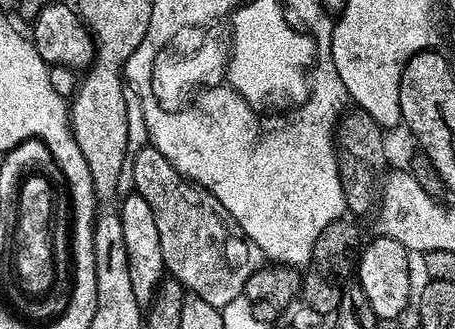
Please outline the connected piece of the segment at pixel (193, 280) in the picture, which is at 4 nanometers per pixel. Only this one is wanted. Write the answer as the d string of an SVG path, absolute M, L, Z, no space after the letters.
M143 146L136 152L139 153L136 156L134 153L129 160L129 180L131 176L135 183L134 191L145 198L145 202L149 202L149 210L153 210L153 219L157 221L157 230L161 234L164 269L174 279L180 280L188 293L199 295L215 308L222 310L234 305L238 301L235 299L243 296L245 282L249 282L253 273L264 267L263 251L250 240L245 230L241 230L239 223L232 218L229 210L225 210L225 206L221 206L221 202L217 202L212 192L181 175L156 148Z

